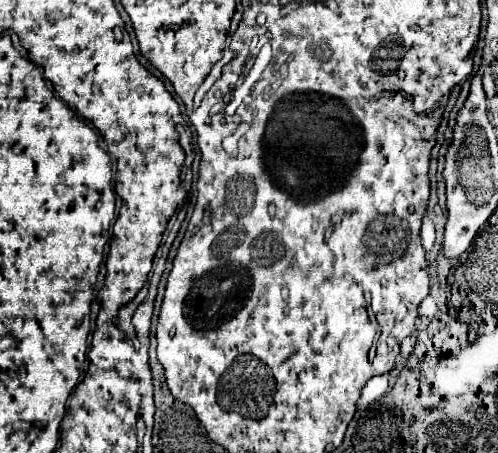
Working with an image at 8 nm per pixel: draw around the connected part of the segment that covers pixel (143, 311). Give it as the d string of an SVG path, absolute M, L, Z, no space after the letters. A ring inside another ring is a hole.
M154 292L152 296L146 296L144 302L134 310L132 314L132 330L142 332L142 336L148 336L148 326L150 326L150 316L152 316L152 302L154 302Z

